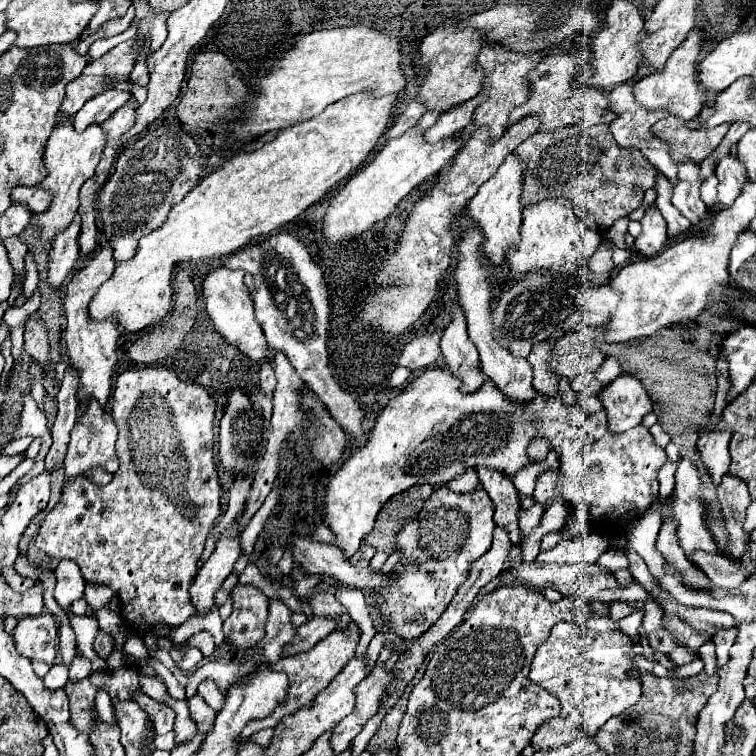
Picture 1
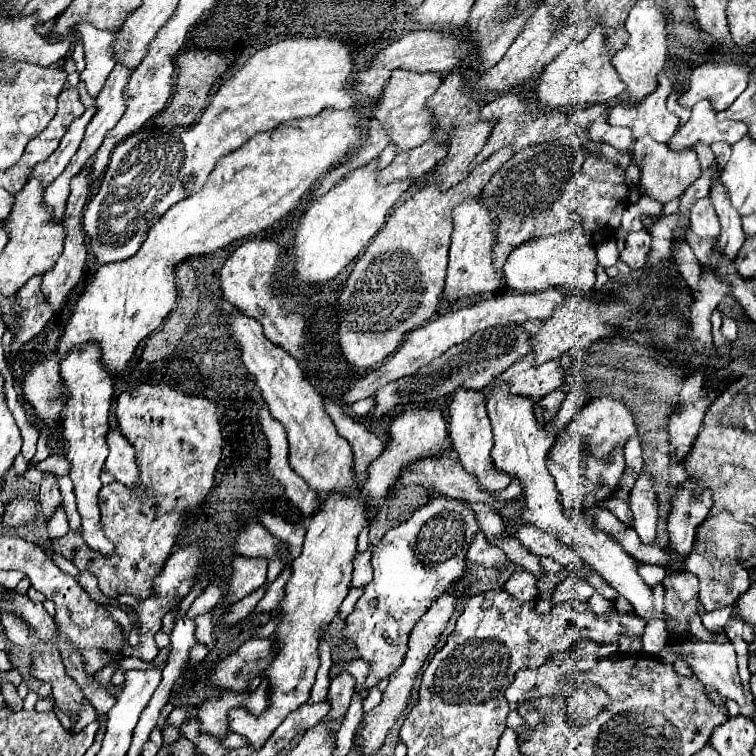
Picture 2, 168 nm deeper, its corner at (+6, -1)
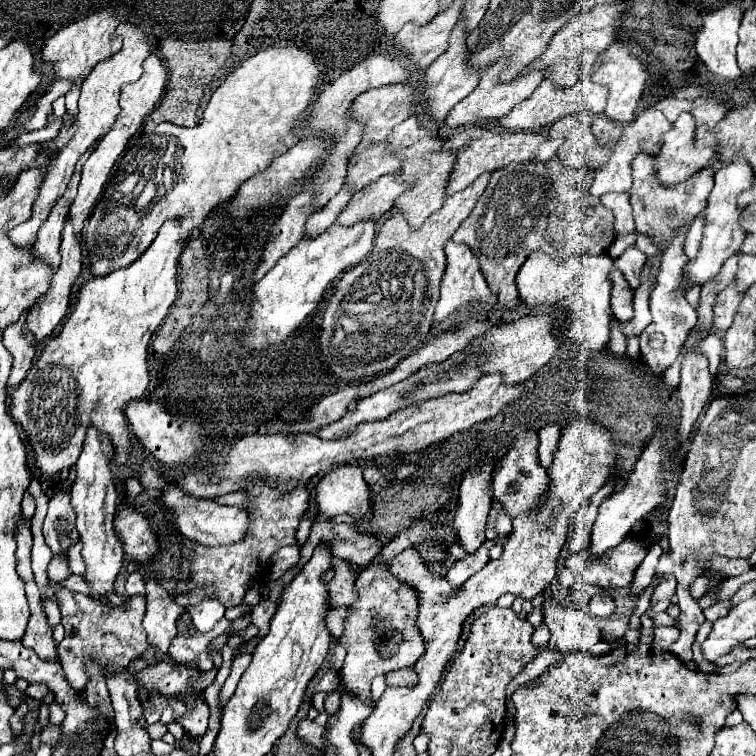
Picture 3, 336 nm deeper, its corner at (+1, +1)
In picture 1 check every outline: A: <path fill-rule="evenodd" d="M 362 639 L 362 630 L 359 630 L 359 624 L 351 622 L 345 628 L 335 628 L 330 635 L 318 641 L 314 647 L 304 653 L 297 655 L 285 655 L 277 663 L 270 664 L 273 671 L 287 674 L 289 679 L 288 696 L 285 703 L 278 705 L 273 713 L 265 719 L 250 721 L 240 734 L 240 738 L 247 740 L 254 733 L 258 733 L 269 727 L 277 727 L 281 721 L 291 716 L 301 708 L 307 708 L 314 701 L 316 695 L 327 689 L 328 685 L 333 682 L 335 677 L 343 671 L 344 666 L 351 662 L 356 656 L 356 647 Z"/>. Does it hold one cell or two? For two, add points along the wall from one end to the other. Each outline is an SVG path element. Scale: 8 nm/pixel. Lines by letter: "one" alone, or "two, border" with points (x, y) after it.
A: one

